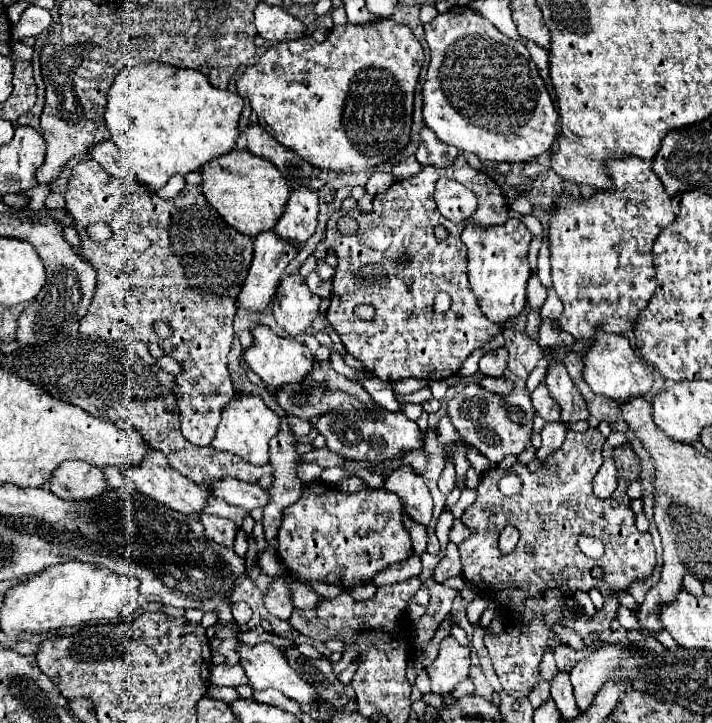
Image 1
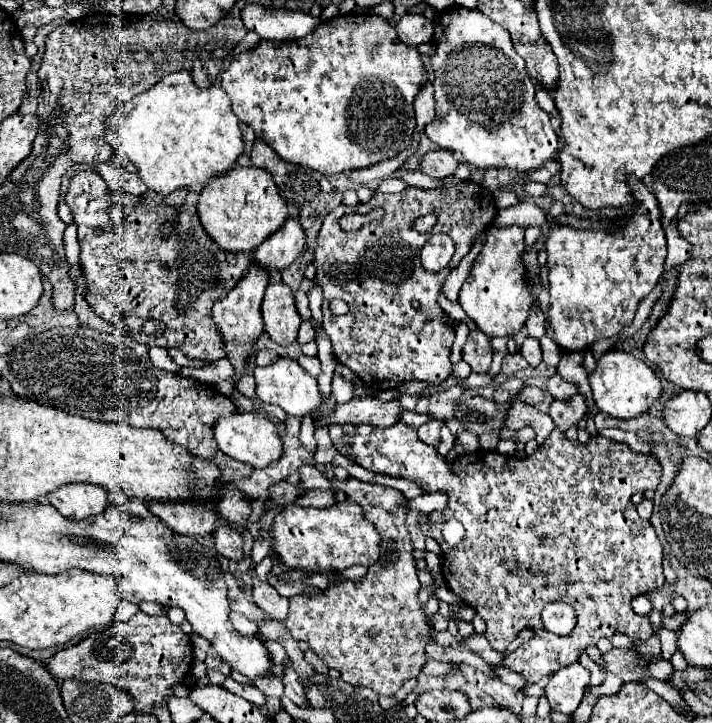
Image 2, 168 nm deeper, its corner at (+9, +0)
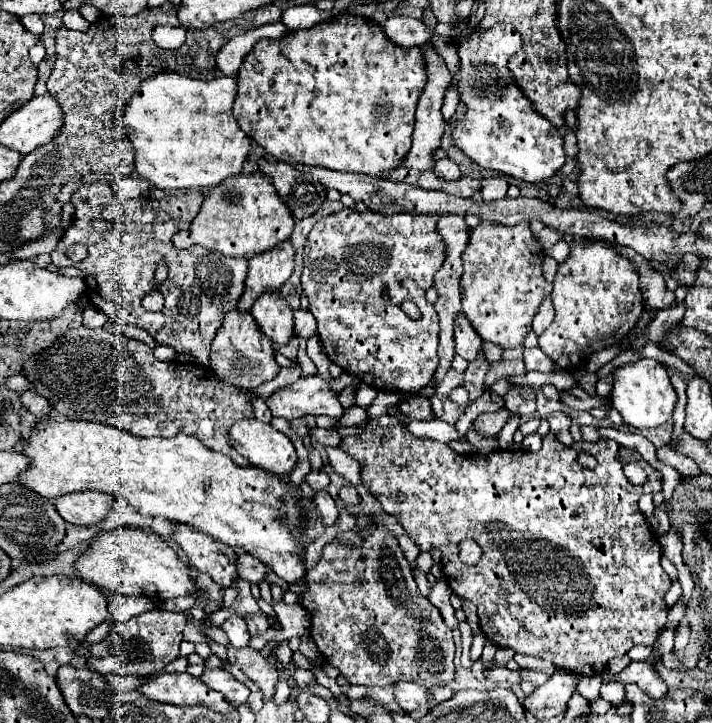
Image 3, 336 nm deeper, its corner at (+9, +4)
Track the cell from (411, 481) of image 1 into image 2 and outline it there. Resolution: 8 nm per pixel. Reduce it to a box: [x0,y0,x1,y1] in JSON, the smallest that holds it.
[281,465,455,697]

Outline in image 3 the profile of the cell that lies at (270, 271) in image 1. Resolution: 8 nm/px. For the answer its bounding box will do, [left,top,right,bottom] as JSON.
[209,309,281,391]

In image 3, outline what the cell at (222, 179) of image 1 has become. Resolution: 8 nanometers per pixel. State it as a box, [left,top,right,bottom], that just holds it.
[175,173,295,259]

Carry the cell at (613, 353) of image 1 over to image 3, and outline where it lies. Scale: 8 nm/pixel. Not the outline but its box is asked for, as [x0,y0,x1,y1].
[611,357,677,427]

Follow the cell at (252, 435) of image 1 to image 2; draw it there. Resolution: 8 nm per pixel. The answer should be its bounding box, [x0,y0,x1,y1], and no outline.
[213,411,281,469]

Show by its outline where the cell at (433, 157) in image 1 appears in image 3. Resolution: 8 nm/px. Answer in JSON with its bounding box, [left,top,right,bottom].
[433,157,461,181]

